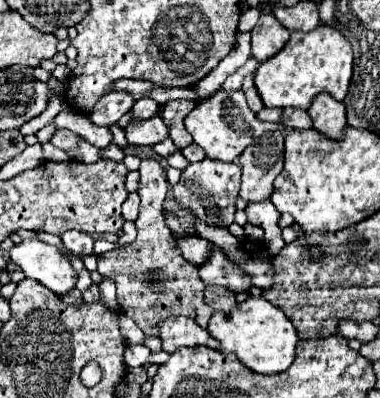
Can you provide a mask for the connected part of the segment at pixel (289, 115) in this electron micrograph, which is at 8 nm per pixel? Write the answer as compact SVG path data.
M286 108L282 112L280 122L286 128L294 128L294 130L308 130L308 128L312 128L312 120L310 120L308 112L306 110L298 110L298 108Z

